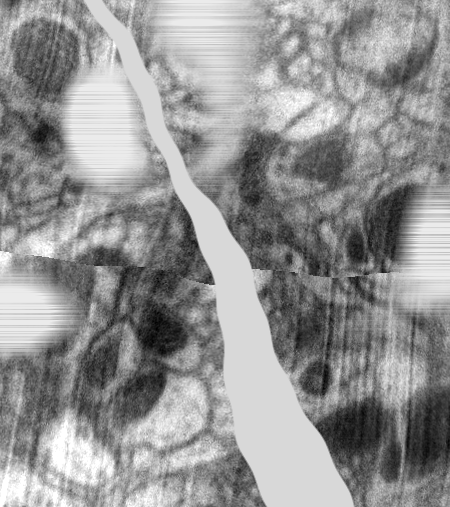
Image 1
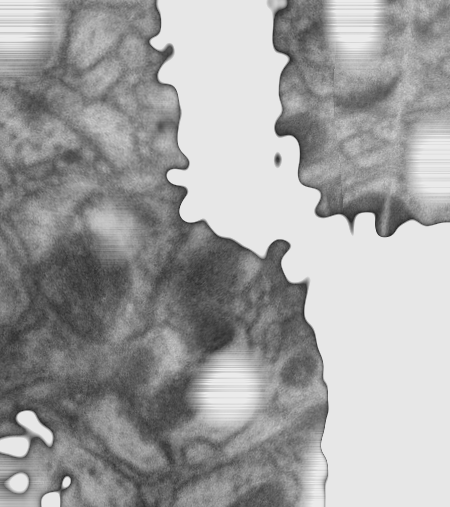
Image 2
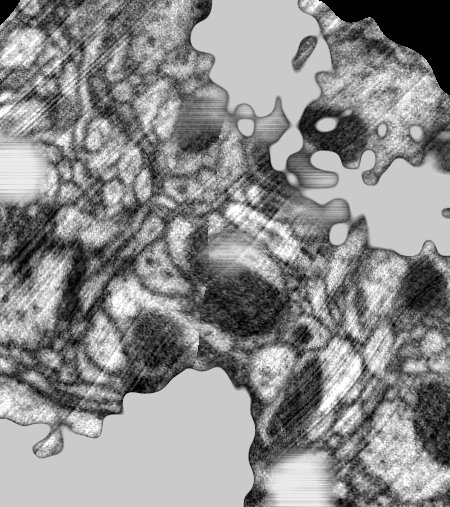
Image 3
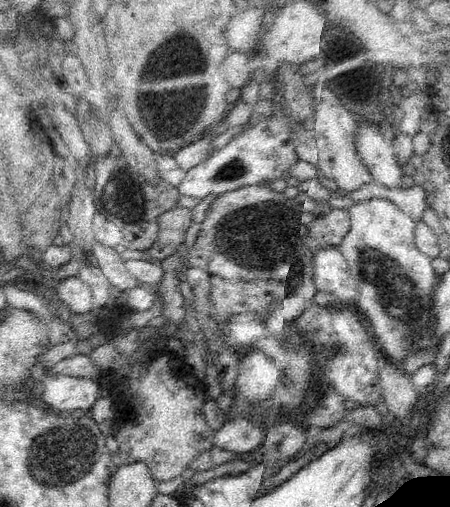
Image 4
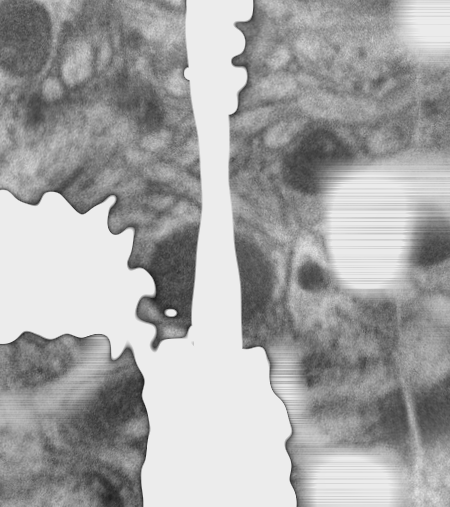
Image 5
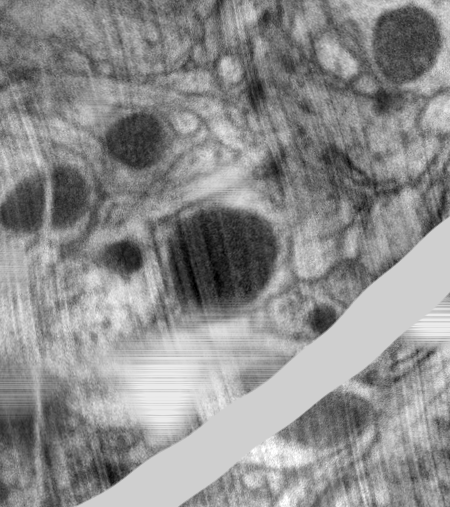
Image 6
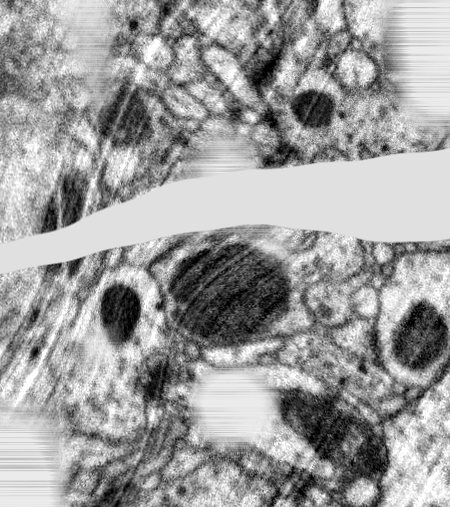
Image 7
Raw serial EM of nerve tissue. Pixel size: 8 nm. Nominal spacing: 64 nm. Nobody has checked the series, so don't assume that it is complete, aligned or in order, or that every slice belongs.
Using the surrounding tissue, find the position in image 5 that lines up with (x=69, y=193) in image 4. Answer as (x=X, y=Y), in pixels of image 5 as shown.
(x=336, y=91)

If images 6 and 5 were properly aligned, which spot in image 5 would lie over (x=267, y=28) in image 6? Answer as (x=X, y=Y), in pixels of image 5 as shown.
(x=134, y=47)

